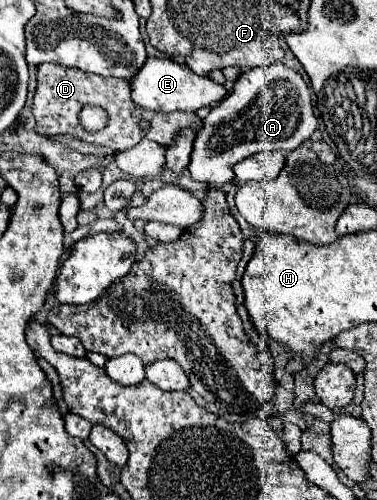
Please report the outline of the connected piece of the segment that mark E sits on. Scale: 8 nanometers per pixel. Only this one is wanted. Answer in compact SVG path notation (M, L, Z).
M148 57L146 65L132 79L134 103L138 103L142 109L152 109L160 113L198 111L202 107L208 107L210 103L220 103L226 93L226 87L214 83L210 77L196 75L192 73L192 69L188 69L188 65L180 65L162 57Z

